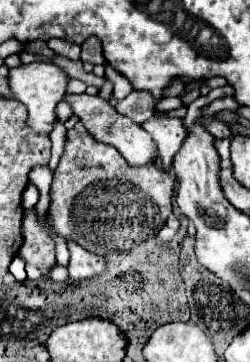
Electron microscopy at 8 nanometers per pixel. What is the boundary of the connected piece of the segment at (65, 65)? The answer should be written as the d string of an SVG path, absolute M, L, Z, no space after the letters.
M53 57L51 59L59 69L63 69L69 77L75 77L75 79L79 79L85 83L85 85L93 85L93 87L97 87L97 89L101 89L103 87L103 83L105 83L105 79L103 77L97 77L97 75L89 75L85 69L83 69L82 61L71 61L71 59L67 59L67 57Z

